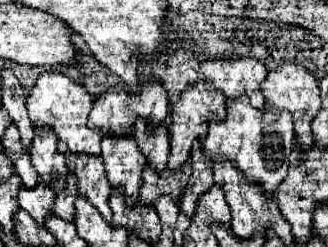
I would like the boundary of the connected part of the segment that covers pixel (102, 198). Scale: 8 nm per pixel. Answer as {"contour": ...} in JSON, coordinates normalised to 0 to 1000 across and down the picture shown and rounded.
{"contour":[[[207,623],[207,680],[226,680],[238,721],[238,777],[256,785],[317,874],[323,899],[341,891],[341,850],[329,834],[329,802],[341,753],[317,713],[317,648],[305,632],[256,632],[256,623]]]}

